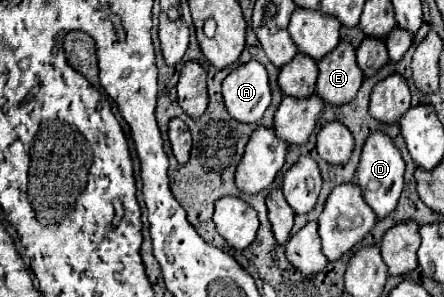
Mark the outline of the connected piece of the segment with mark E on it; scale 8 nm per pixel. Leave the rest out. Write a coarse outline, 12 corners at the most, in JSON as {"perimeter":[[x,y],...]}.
{"perimeter":[[344,40],[318,64],[316,96],[332,106],[356,98],[362,72]]}

